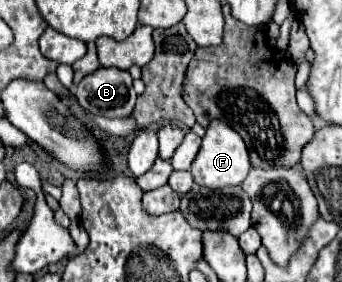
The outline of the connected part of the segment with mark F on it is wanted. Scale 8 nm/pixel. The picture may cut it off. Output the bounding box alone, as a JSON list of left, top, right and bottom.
[192,120,250,190]

